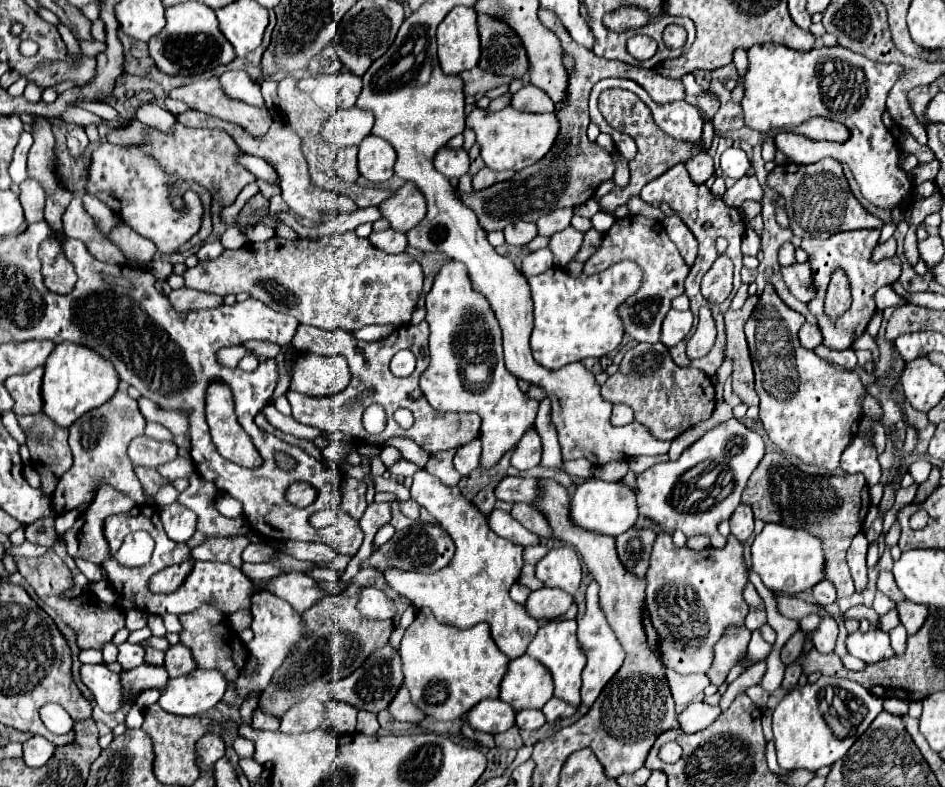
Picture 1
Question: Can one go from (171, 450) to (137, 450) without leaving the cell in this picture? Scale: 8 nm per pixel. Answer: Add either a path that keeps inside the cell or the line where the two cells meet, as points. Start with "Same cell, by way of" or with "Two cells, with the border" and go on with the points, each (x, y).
Same cell, by way of (157, 459)

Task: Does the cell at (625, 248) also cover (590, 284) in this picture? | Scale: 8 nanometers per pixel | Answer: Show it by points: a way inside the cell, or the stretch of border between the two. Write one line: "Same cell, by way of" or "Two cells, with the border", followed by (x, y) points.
Two cells, with the border (583, 274), (592, 275), (600, 273), (601, 271), (604, 271), (605, 267), (614, 265), (615, 263), (624, 260), (634, 261), (641, 268), (642, 271)

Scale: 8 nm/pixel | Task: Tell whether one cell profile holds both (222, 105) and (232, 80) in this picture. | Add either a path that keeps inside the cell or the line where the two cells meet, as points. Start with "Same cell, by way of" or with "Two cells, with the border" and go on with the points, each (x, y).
Two cells, with the border (218, 77), (221, 89), (227, 97), (235, 101), (242, 101), (247, 105), (266, 108)

